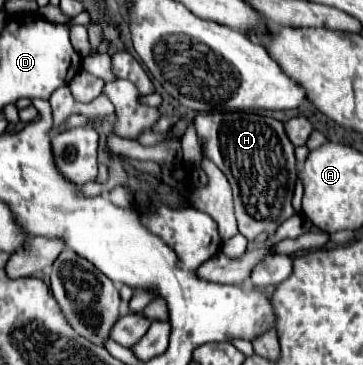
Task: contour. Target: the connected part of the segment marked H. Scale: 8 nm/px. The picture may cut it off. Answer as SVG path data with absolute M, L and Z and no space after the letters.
M200 112L194 118L198 140L204 148L204 154L226 174L232 192L234 192L234 212L238 220L238 230L248 240L258 238L258 234L268 232L274 234L276 226L290 218L294 214L292 208L292 190L296 184L296 156L294 156L294 144L290 142L284 124L276 118L260 116L254 112L214 112L204 114Z

